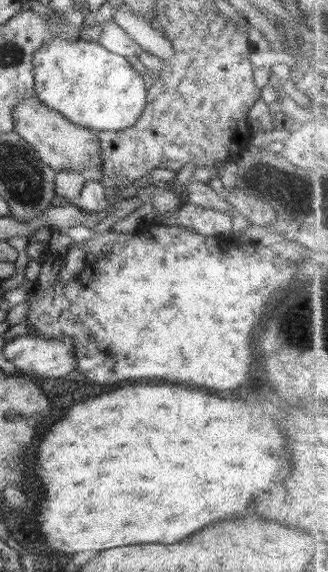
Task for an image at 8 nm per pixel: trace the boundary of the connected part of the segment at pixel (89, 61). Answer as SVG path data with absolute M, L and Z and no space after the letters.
M55 36L34 52L32 60L35 96L48 108L56 110L70 122L96 131L117 131L131 127L143 113L147 90L143 75L135 71L127 57L106 50L98 42L64 40Z

